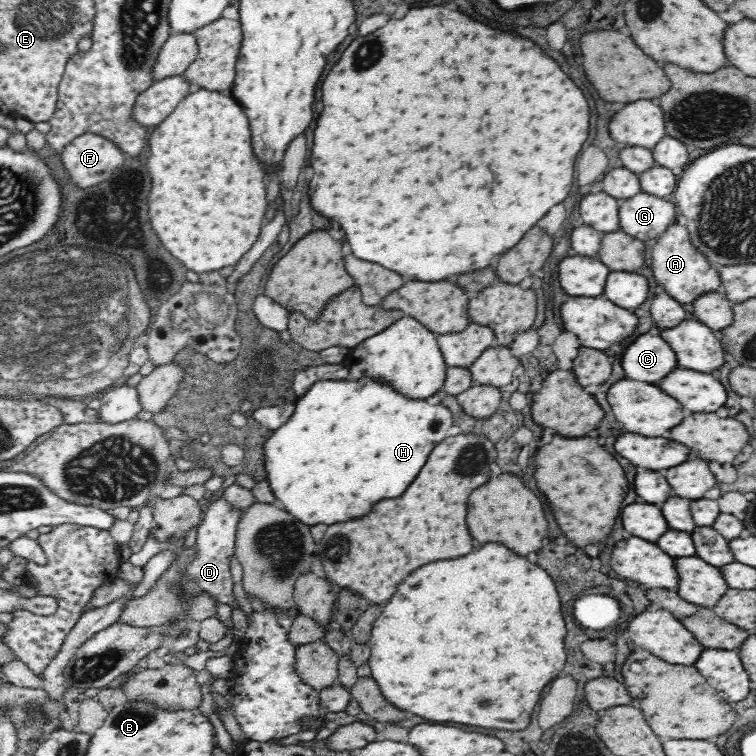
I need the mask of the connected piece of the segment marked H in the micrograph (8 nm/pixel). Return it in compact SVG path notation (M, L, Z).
M362 379L359 381L346 380L321 380L311 386L306 395L298 398L295 402L295 411L292 416L280 428L269 432L263 448L263 463L265 480L270 485L270 491L274 498L282 504L283 509L296 517L298 521L310 526L316 524L336 524L351 521L352 519L363 519L373 509L372 504L382 498L398 498L418 476L420 468L426 464L432 450L436 448L448 436L448 429L453 425L452 413L446 406L430 405L426 399L419 401L408 399L397 394L390 386L380 381Z

